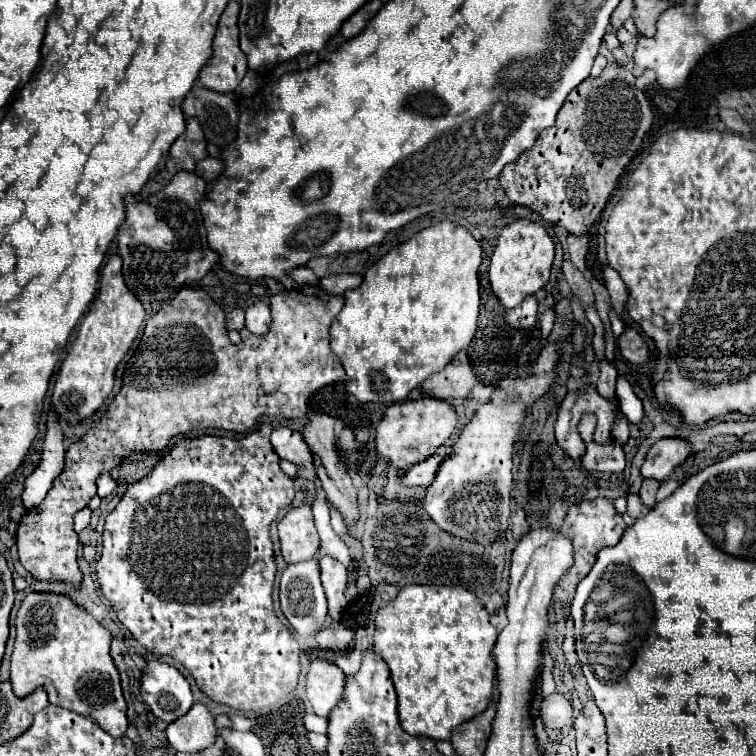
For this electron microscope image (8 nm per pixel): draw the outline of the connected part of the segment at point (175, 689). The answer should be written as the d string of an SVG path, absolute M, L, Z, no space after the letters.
M148 661L140 691L150 711L166 723L180 719L194 703L184 675L176 667L158 661Z

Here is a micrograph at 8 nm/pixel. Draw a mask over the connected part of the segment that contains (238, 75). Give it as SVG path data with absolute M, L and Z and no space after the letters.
M230 1L218 21L218 31L212 43L214 55L200 71L200 81L206 89L232 93L248 71L246 57L238 47L238 13L238 1Z

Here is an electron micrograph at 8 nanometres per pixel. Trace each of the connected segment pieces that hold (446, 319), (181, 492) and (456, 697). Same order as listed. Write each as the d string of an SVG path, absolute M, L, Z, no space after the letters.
M442 221L422 229L410 241L392 247L366 271L360 287L344 293L344 309L330 327L330 347L342 361L350 379L346 391L354 395L359 404L392 405L404 401L432 373L442 371L458 351L470 345L481 305L478 293L480 263L480 243L458 223Z
M267 423L259 424L255 429L248 431L244 437L218 437L218 435L202 435L192 439L180 439L158 463L156 467L140 481L128 485L124 497L116 505L116 509L106 517L104 533L102 533L102 555L96 561L96 577L100 583L100 589L104 597L114 607L118 619L122 625L132 633L132 637L150 653L158 657L168 657L188 669L188 673L194 677L196 685L214 701L224 703L234 709L252 711L270 707L276 701L284 699L298 683L300 673L300 645L290 633L286 625L280 623L272 609L272 585L276 575L276 563L272 553L272 541L268 535L270 523L276 519L276 515L288 507L294 499L294 481L286 477L286 473L280 469L280 457L272 449L270 435L272 427Z
M406 585L398 597L376 611L374 617L374 653L380 655L392 675L398 695L400 725L410 735L450 741L452 729L480 715L492 699L494 691L494 657L492 647L498 631L490 623L490 615L478 597L464 587L440 585Z

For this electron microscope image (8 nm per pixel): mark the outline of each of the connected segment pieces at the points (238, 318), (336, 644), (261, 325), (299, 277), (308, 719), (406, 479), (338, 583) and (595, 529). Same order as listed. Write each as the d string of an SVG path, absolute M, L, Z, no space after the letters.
M234 307L234 309L226 315L226 327L240 331L240 329L244 327L244 309Z
M332 621L330 627L322 629L316 635L316 641L322 649L330 649L330 651L348 651L348 647L352 645L354 639L354 631L350 627L346 627L342 621Z
M256 301L246 309L246 327L250 333L264 335L270 329L270 307L264 305L262 301Z
M299 267L293 270L290 277L299 285L317 285L320 281L319 277L308 267Z
M306 713L304 716L304 726L308 731L317 732L323 735L327 734L327 720L314 713Z
M438 455L438 457L428 457L426 461L414 465L412 469L408 469L408 471L402 475L402 479L400 479L402 485L408 485L408 487L418 487L418 485L422 485L422 487L426 487L426 485L434 479L434 473L436 473L436 469L438 469L438 465L440 465L442 459L444 459L442 455Z
M326 555L318 561L320 565L320 579L326 591L326 599L328 599L328 613L332 619L340 619L344 607L346 607L346 597L344 597L344 589L346 589L346 569L340 561L336 561L334 557Z
M594 499L594 501L582 501L578 505L572 505L568 509L568 515L560 527L560 531L564 535L568 535L574 543L574 567L560 579L560 583L554 587L554 597L558 601L562 601L564 605L572 603L576 585L580 579L584 579L588 575L588 571L594 567L596 563L596 553L602 547L610 547L616 545L622 539L622 533L626 529L626 523L622 521L620 513L614 509L610 499Z

